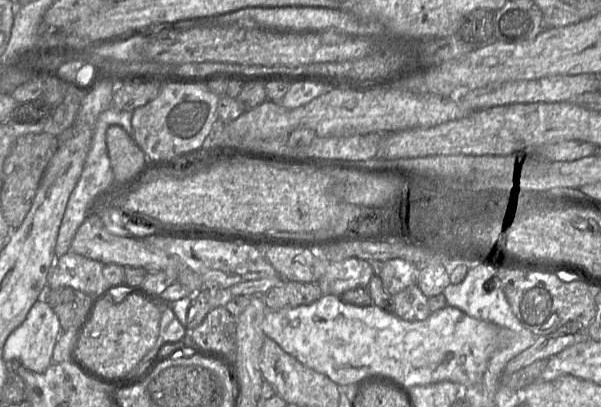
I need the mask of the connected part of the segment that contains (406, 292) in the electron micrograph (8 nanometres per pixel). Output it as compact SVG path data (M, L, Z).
M412 284L393 295L394 313L408 321L421 321L430 314L428 297L417 284Z

